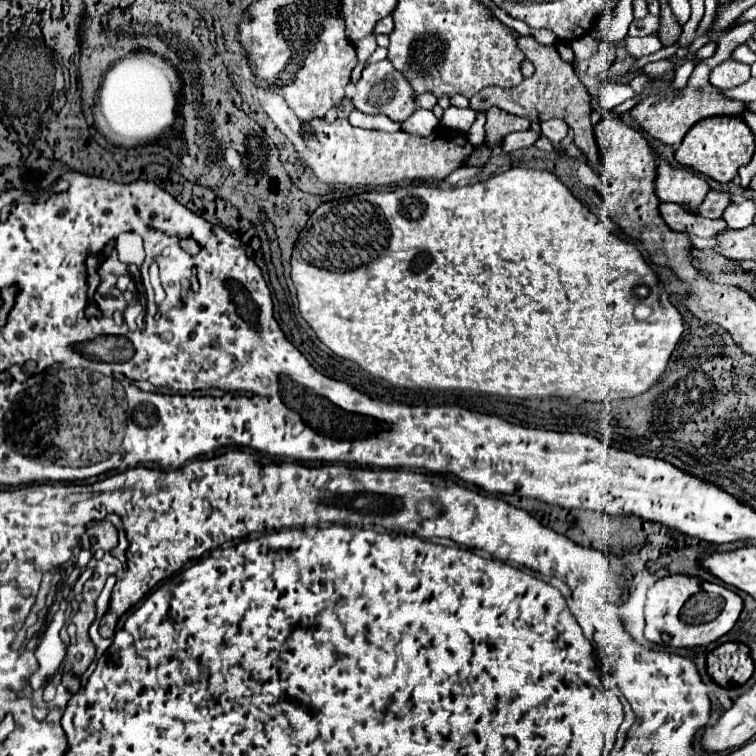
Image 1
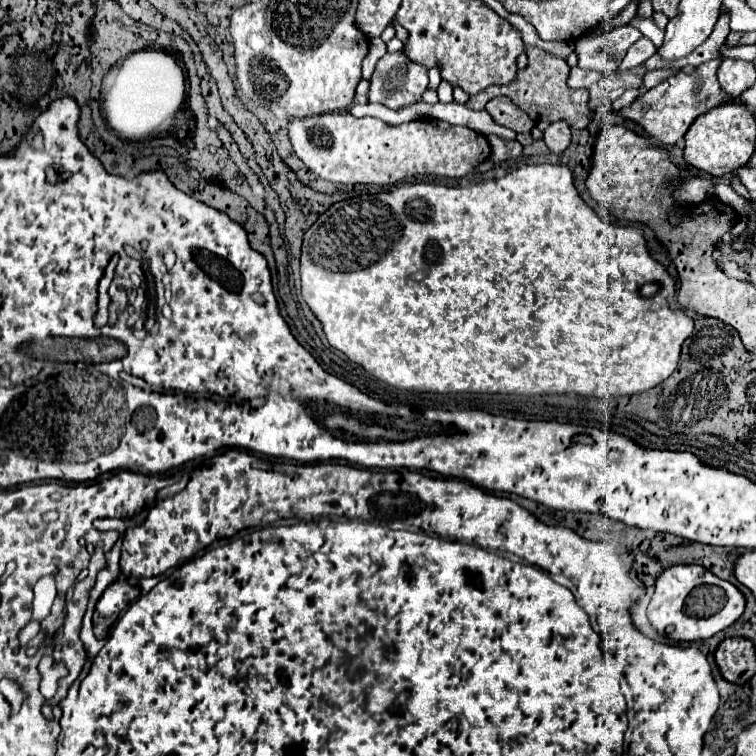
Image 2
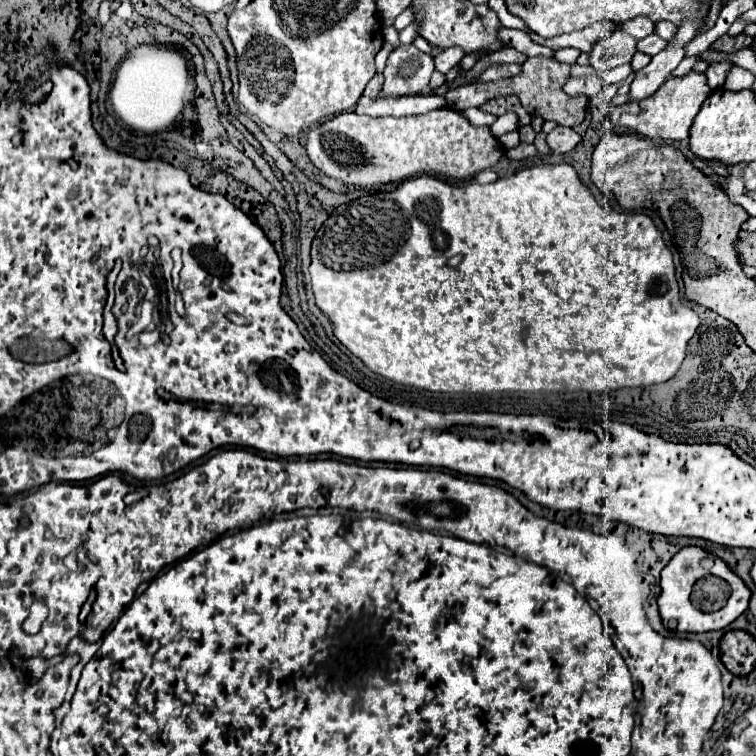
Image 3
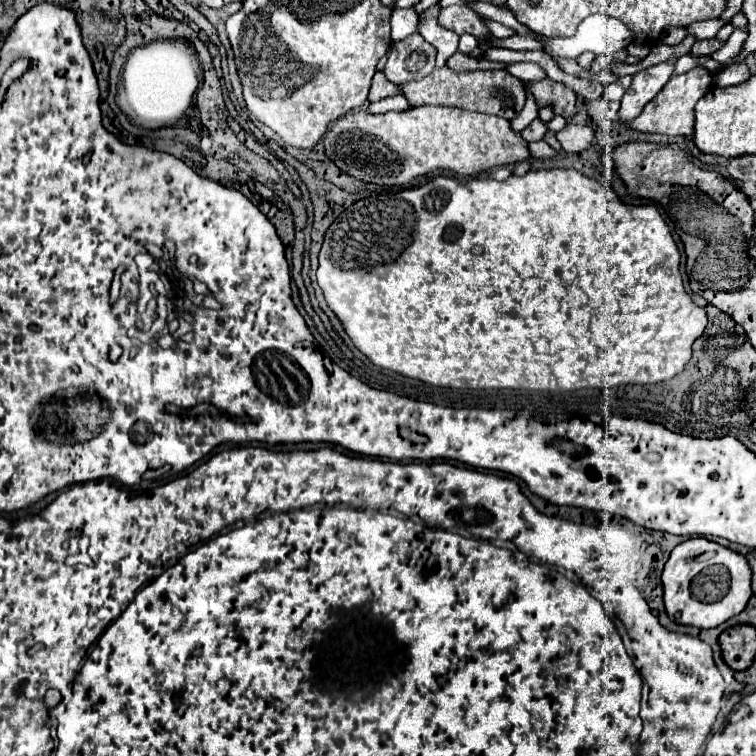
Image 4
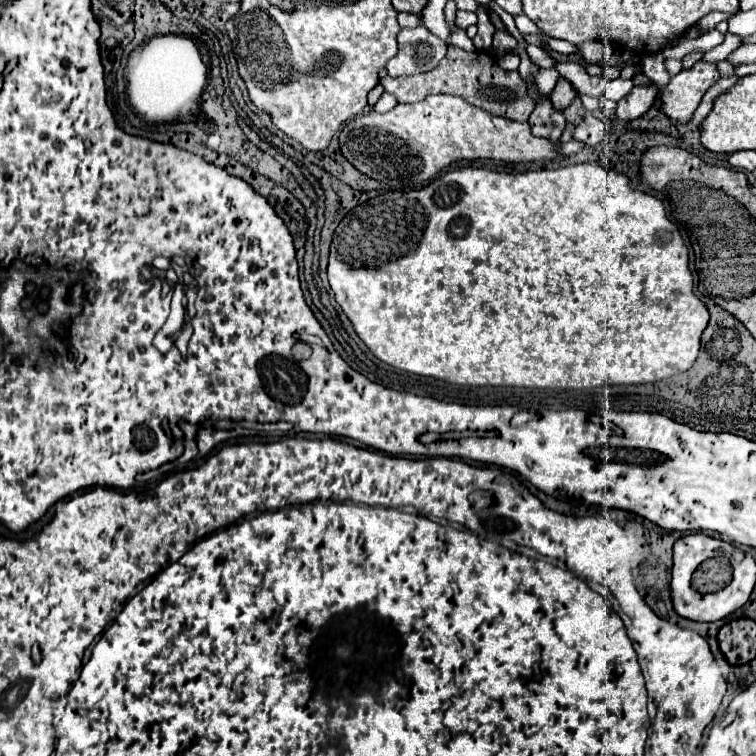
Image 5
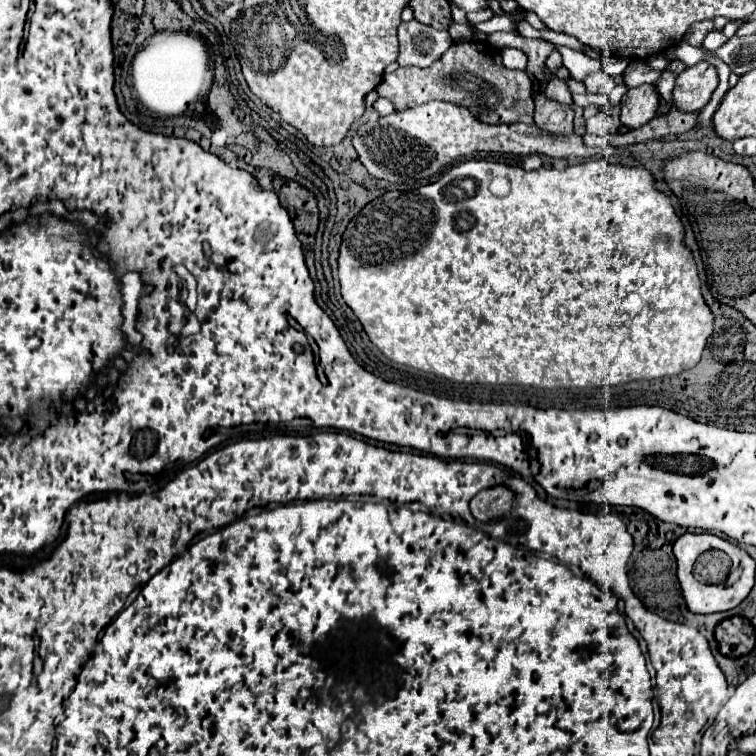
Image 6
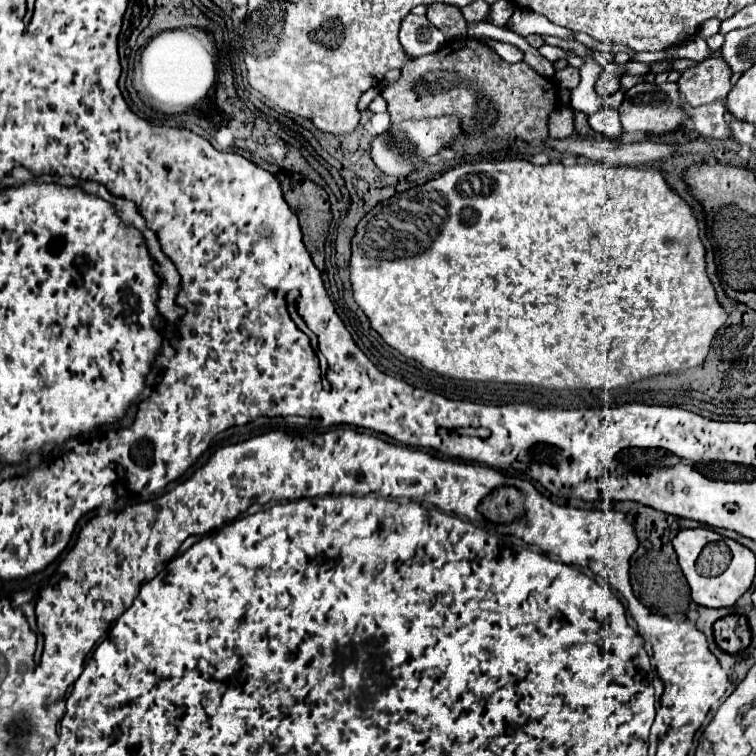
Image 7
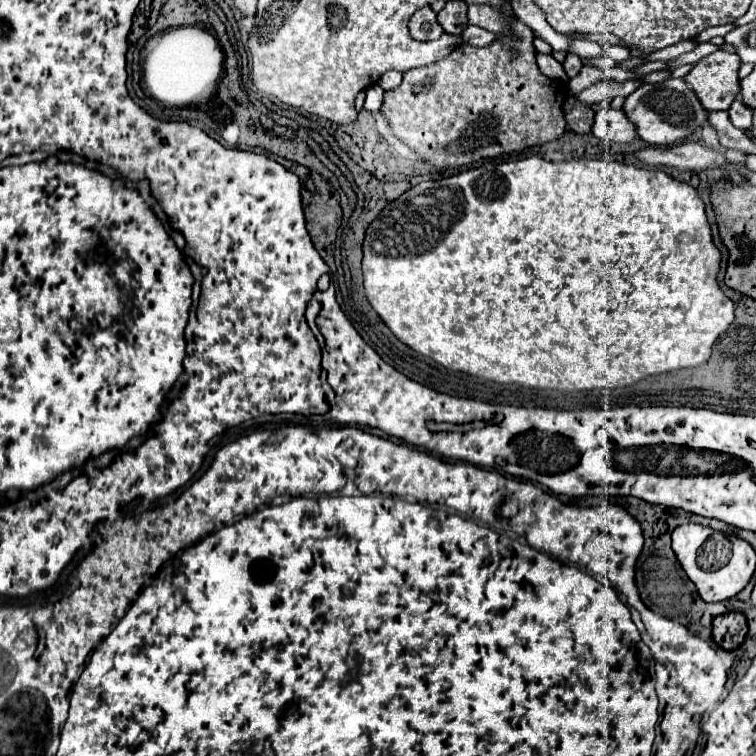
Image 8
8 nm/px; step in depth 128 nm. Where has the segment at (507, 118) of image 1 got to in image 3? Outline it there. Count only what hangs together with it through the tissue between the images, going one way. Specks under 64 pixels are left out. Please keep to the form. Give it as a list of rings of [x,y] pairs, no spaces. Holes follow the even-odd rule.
[[[502,96],[502,98],[496,98],[496,100],[488,100],[488,104],[484,104],[482,106],[482,110],[484,112],[492,112],[494,116],[500,116],[500,114],[504,114],[504,112],[514,112],[514,114],[518,114],[518,122],[520,122],[520,126],[526,126],[526,124],[530,124],[530,116],[524,112],[524,108],[522,108],[522,104],[520,104],[520,100],[516,100],[516,96]]]

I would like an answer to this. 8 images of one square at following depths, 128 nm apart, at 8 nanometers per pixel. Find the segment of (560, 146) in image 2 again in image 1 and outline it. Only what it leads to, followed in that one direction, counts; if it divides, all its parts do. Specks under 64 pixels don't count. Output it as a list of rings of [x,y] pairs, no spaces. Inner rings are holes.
[[[552,118],[552,120],[546,120],[546,122],[540,122],[540,132],[542,136],[546,136],[554,146],[558,146],[558,142],[566,136],[568,132],[568,124],[564,120],[558,120],[558,118]]]

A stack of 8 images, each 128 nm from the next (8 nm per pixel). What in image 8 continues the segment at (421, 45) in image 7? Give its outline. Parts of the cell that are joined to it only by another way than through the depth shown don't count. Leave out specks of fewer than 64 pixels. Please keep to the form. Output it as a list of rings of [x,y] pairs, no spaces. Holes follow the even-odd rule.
[[[424,6],[414,12],[414,16],[408,22],[408,30],[410,30],[410,38],[418,42],[438,40],[442,36],[442,28],[440,24],[436,24],[436,14],[430,10],[430,6]]]

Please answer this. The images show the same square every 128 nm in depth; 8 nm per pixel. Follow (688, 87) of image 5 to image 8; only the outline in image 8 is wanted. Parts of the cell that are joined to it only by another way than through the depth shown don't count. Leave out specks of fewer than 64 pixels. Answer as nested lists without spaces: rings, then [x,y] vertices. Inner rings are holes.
[[[714,52],[702,58],[684,76],[704,110],[728,110],[738,96],[740,58],[734,52]]]

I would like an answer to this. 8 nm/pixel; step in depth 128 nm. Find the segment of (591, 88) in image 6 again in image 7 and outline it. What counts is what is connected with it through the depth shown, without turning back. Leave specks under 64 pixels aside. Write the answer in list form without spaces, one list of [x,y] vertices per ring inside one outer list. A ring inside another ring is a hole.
[[[602,72],[600,78],[596,80],[596,92],[598,96],[604,100],[606,96],[614,94],[620,90],[620,78],[616,74],[610,74],[610,72]]]

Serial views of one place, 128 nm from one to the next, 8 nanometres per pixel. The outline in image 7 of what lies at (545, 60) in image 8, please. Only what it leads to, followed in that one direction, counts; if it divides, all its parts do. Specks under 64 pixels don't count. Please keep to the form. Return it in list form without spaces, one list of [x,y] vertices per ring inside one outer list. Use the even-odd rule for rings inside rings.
[[[486,40],[486,44],[488,44],[502,60],[506,60],[506,62],[510,62],[510,64],[524,60],[524,54],[522,54],[516,46],[512,46],[512,44],[504,44],[504,42],[498,42],[498,40]]]

